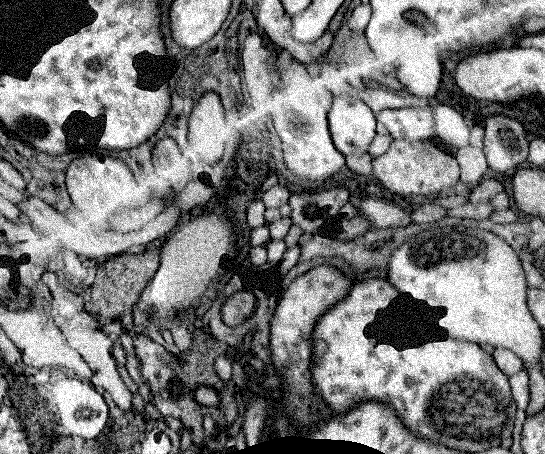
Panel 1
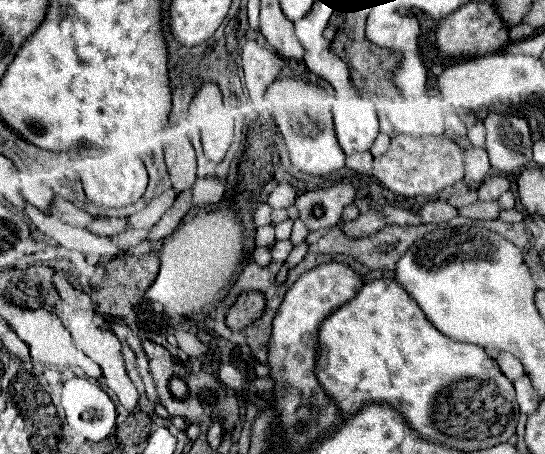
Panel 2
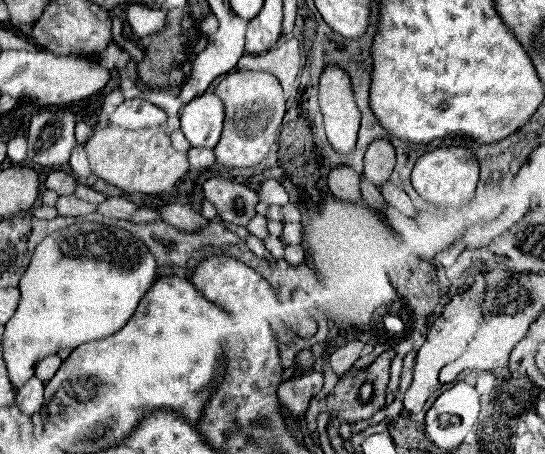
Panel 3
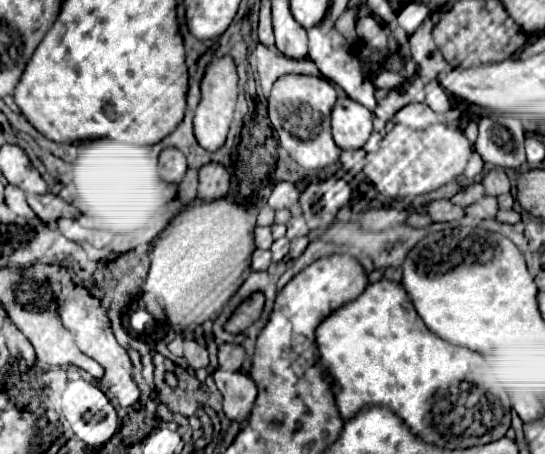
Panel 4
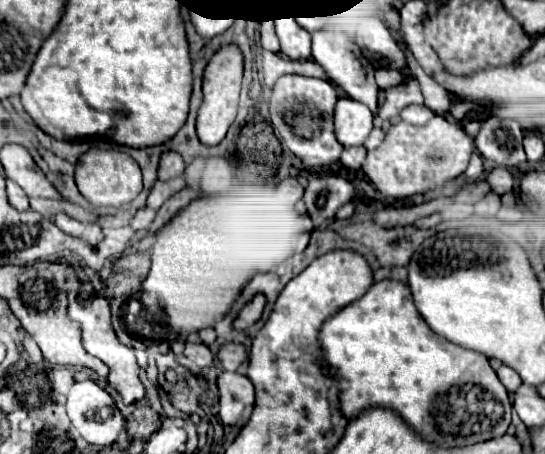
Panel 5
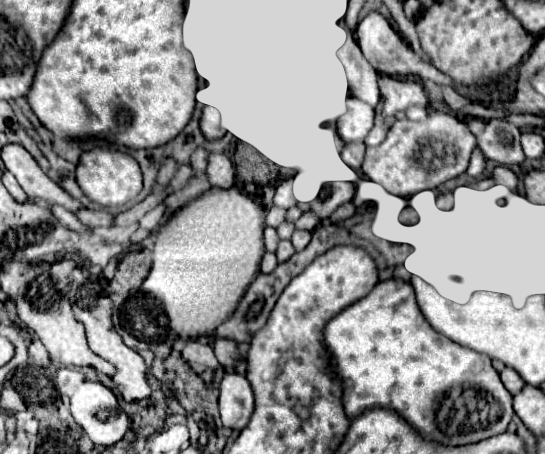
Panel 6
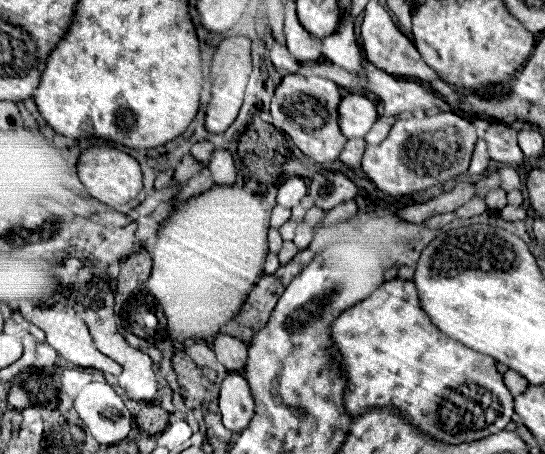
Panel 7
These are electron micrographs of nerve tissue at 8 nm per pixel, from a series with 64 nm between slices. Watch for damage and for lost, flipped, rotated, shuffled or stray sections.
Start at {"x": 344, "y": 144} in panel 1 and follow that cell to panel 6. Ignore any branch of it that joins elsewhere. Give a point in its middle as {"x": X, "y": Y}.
{"x": 355, "y": 119}

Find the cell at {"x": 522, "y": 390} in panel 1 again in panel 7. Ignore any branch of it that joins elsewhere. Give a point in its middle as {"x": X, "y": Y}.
{"x": 540, "y": 412}

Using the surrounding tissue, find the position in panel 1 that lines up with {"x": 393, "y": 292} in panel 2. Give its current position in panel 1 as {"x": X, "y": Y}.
{"x": 390, "y": 291}

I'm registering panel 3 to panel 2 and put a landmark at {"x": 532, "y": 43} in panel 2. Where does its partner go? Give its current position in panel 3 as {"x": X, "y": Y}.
{"x": 11, "y": 37}

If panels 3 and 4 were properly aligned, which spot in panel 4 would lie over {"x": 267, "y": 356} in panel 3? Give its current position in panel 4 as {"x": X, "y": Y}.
{"x": 269, "y": 352}

